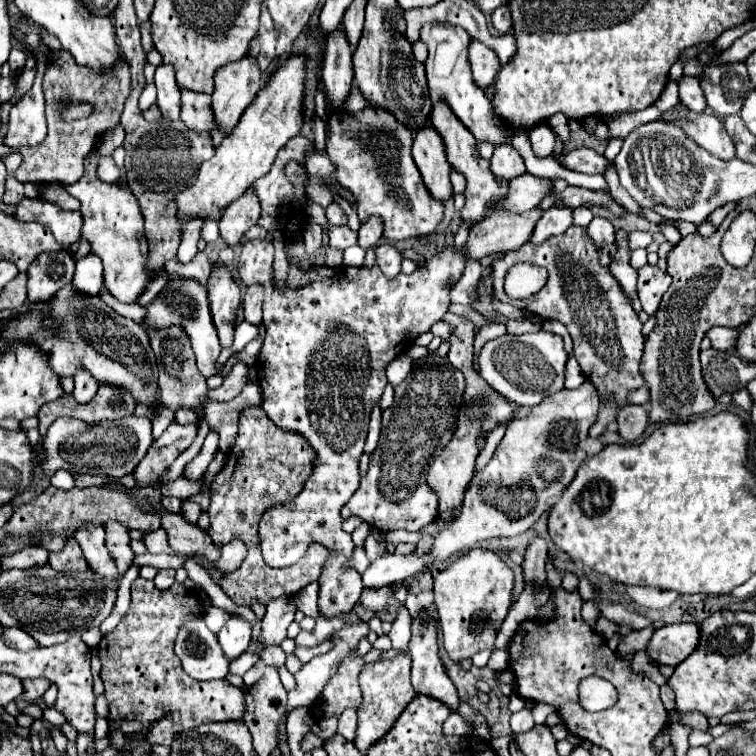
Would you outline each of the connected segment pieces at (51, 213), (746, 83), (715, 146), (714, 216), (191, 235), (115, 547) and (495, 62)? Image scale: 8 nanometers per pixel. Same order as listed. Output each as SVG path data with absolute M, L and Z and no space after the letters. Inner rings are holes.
M23 198L17 204L15 216L23 222L41 222L47 224L55 240L63 246L71 246L81 236L81 212L63 210L59 204L41 200L41 198Z
M743 62L709 66L701 78L701 88L709 110L719 118L739 114L747 94L753 90Z
M687 110L687 120L677 120L677 124L683 126L683 130L711 156L719 160L731 160L735 156L733 140L725 132L721 120L713 114L695 114Z
M730 202L720 208L717 208L709 215L709 222L718 227L724 218L728 215L728 213L734 210L737 205L738 202Z
M191 220L187 222L185 230L189 230L187 234L183 234L179 252L177 252L177 260L179 262L189 262L195 254L197 254L197 242L201 238L201 228L203 228L205 220Z
M109 520L103 528L105 528L105 544L107 544L107 550L109 550L109 556L117 564L119 580L121 580L123 574L133 564L133 558L135 558L135 552L129 546L129 542L131 542L129 528L115 522L115 520Z
M473 40L469 46L469 62L473 70L473 80L479 88L489 88L501 68L497 54L479 40Z

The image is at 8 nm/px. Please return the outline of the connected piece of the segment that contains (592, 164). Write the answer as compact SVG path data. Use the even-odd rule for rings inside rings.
M577 148L573 152L563 152L557 160L567 168L585 174L605 174L605 170L611 166L611 162L605 156L597 154L591 148Z

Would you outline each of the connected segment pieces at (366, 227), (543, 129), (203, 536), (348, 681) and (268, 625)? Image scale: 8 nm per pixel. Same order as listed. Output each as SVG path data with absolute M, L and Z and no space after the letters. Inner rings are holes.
M369 216L369 220L361 222L361 228L359 228L359 246L363 250L367 248L373 248L377 246L377 242L381 240L383 236L383 220L379 220L379 216Z
M545 124L535 126L535 128L531 130L529 138L531 138L531 146L533 146L535 156L539 156L539 158L547 158L547 156L553 154L555 134L553 134L553 130L551 130L549 126L545 126Z
M163 506L161 512L161 526L169 534L169 546L183 556L197 556L201 554L209 562L217 562L221 558L221 548L211 548L211 536L205 530L189 524L181 514L171 514Z
M357 648L341 660L335 676L327 682L325 690L321 690L319 698L311 706L311 714L317 722L323 718L339 718L347 708L359 708L361 690L357 676L363 670L363 664L365 660L363 656L357 656Z
M293 598L287 600L271 600L267 604L267 614L263 616L263 632L261 632L261 642L265 644L281 644L287 636L287 626L295 620L295 602Z

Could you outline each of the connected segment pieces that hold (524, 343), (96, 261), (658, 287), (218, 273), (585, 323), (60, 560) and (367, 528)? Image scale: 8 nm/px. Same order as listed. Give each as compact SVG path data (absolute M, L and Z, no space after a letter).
M551 332L535 334L505 334L501 338L489 340L479 352L479 374L503 396L521 404L537 406L543 398L563 390L567 352L563 348L563 338Z
M89 252L87 256L77 260L73 288L83 296L99 296L103 288L103 264L95 252Z
M649 264L639 268L637 274L639 274L639 278L637 278L639 300L643 304L643 310L649 316L653 316L659 308L661 296L667 292L667 288L671 284L671 276L663 270L659 270L657 266L649 266Z
M215 266L207 288L209 288L211 314L213 314L217 332L219 332L221 346L231 348L235 320L237 320L237 308L241 302L241 290L239 290L237 282L231 278L231 274L219 266Z
M571 226L561 236L551 236L539 248L531 248L531 262L547 268L549 280L541 292L527 300L511 300L503 290L505 270L517 262L523 262L523 252L507 252L503 258L493 260L493 290L501 302L509 302L521 310L541 316L543 320L559 320L567 326L573 346L575 358L587 376L593 382L597 392L613 394L619 408L627 402L627 392L643 386L643 376L639 372L639 362L643 356L643 334L641 334L641 320L635 314L629 296L623 292L621 284L609 272L609 268L599 264L599 250L587 228Z
M69 538L61 552L49 552L49 564L59 572L63 572L63 570L85 570L87 568L85 556L83 556L75 538Z
M363 522L357 530L352 533L352 540L355 546L364 546L366 538L372 533L373 527Z

